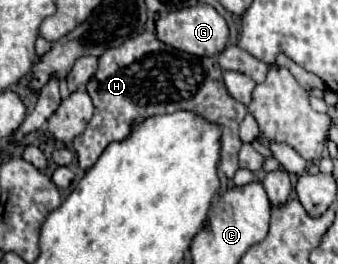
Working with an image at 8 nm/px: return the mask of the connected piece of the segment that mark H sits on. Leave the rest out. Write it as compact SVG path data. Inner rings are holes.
M141 32L129 40L125 40L117 48L105 50L99 56L99 68L95 76L87 82L87 94L93 100L95 112L89 120L85 132L73 140L73 148L77 152L79 166L83 170L91 168L109 142L123 140L129 136L133 122L143 120L155 114L169 114L177 110L191 110L195 114L205 116L211 122L223 126L223 146L221 146L221 162L219 170L225 172L227 178L233 178L239 170L237 154L241 150L239 124L247 114L247 108L237 102L223 84L223 70L217 66L215 58L193 56L179 52L165 42L157 40L153 32Z

